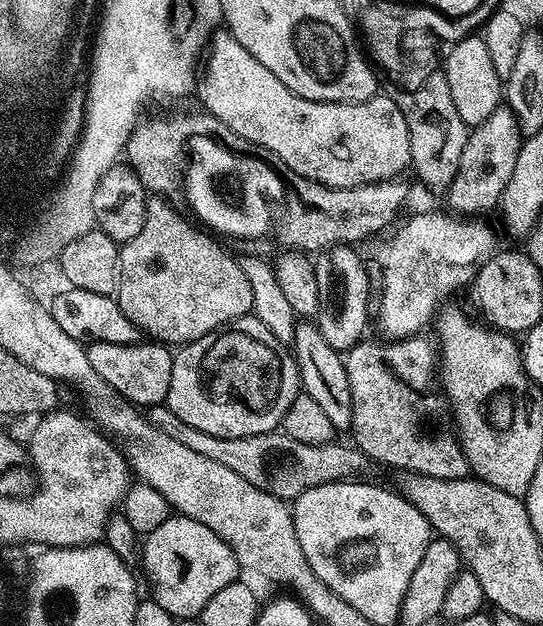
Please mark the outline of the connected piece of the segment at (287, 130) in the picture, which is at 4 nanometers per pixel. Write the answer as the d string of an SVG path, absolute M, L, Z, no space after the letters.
M222 36L210 48L211 59L207 74L202 74L201 89L203 85L206 112L221 119L237 135L281 155L297 175L338 189L390 181L412 164L409 128L391 95L376 95L355 105L310 101L289 91L235 37Z

